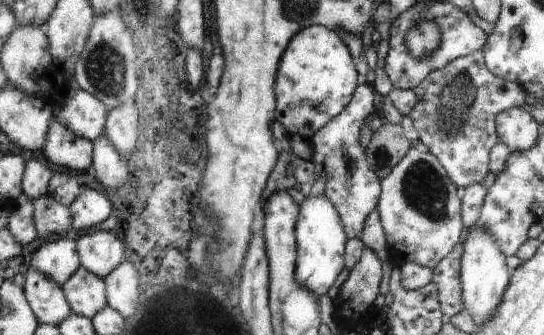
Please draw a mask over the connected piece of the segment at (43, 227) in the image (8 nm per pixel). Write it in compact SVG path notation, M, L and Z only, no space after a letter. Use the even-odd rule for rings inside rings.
M44 195L33 201L33 207L33 221L38 237L60 235L72 229L72 217L68 206L58 204L58 201Z

